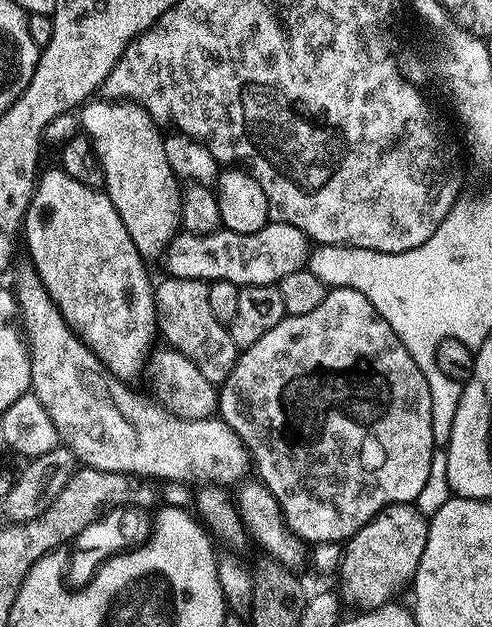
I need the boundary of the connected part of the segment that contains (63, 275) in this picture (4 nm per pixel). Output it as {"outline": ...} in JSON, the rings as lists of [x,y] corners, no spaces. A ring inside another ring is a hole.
{"outline":[[[54,168],[55,170],[44,169],[38,175],[35,191],[31,194],[31,203],[27,205],[27,214],[23,218],[21,227],[22,237],[27,237],[27,250],[31,253],[31,262],[34,273],[42,282],[47,294],[50,295],[51,301],[59,309],[59,314],[66,320],[67,325],[83,339],[93,353],[99,357],[104,367],[110,373],[116,376],[128,376],[127,374],[135,374],[141,370],[145,364],[145,357],[148,355],[147,350],[153,336],[156,337],[157,327],[155,325],[155,296],[153,293],[153,282],[147,279],[147,270],[143,267],[145,258],[137,252],[137,248],[133,244],[133,240],[129,240],[129,232],[125,228],[125,224],[121,224],[121,216],[117,216],[117,208],[113,208],[113,204],[109,200],[109,196],[102,189],[94,186],[86,186],[65,173],[62,168]]]}

